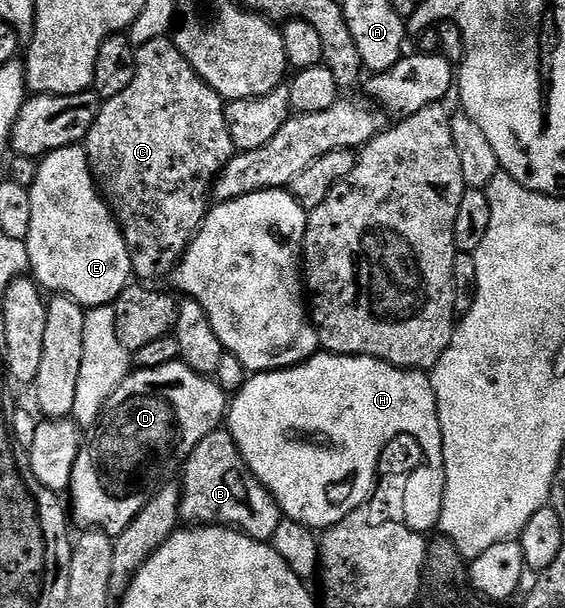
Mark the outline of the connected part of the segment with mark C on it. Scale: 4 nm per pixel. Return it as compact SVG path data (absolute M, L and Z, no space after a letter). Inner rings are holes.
M163 36L158 39L150 39L150 43L146 43L136 49L136 70L130 87L126 87L126 91L122 91L118 95L107 98L98 111L98 119L94 119L94 127L90 127L88 140L83 142L83 147L88 153L88 165L92 168L92 180L95 181L101 197L108 204L112 217L120 227L120 233L124 237L128 254L132 260L133 274L141 282L152 283L155 282L152 281L155 277L160 277L163 273L164 276L171 274L176 262L184 256L185 250L188 249L188 244L196 236L196 231L199 229L200 224L204 222L204 218L210 208L212 182L216 180L228 160L234 155L230 131L226 127L225 104L224 98L219 97L190 67L190 63L182 55L182 51L178 51L178 47L172 40L167 36Z

